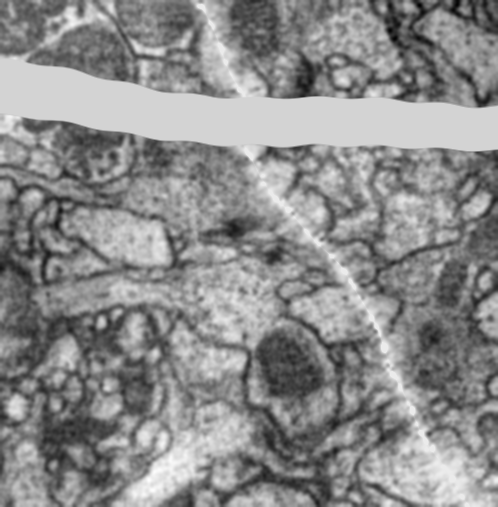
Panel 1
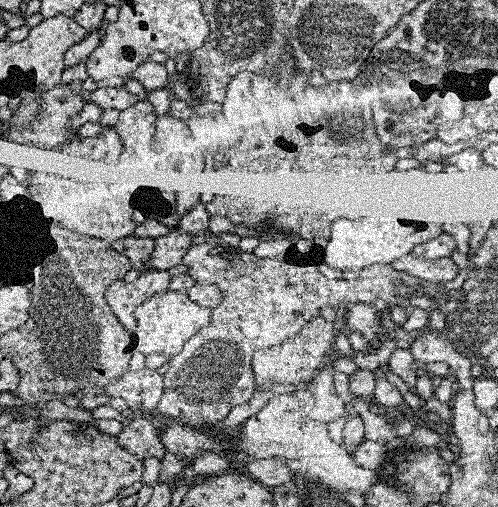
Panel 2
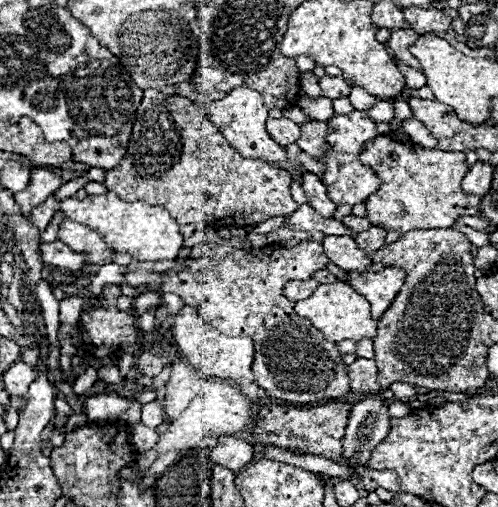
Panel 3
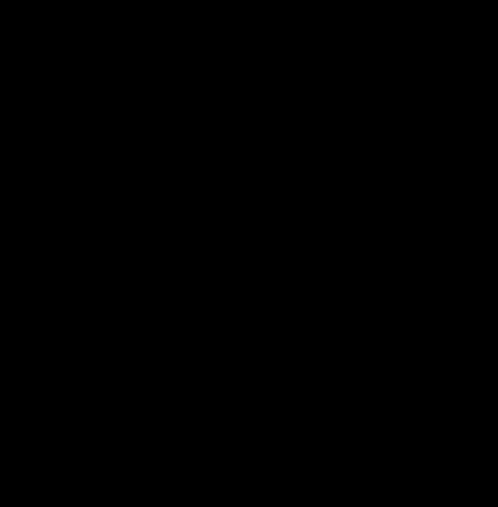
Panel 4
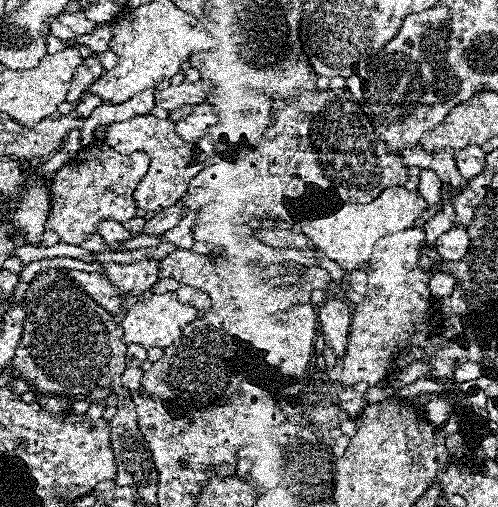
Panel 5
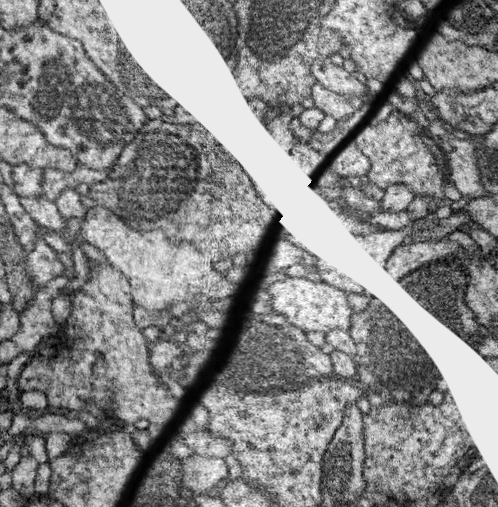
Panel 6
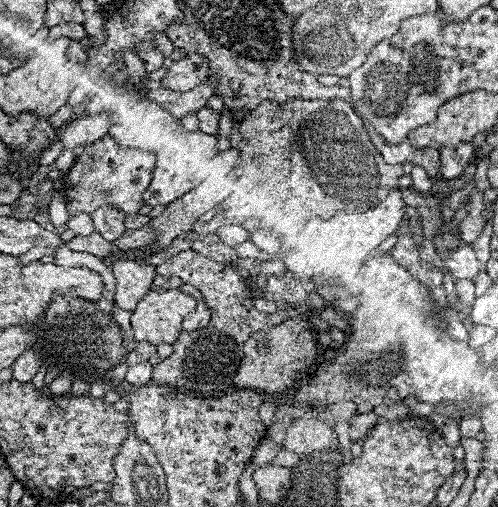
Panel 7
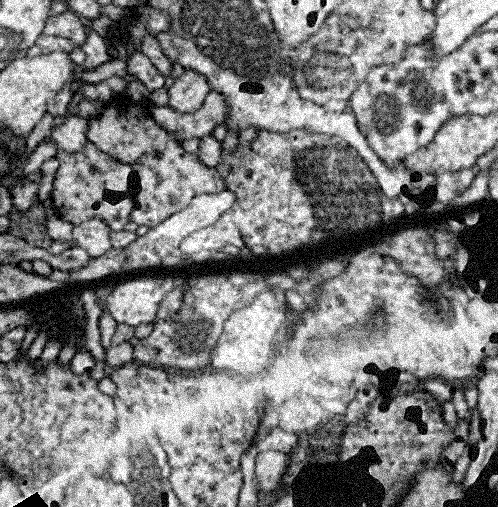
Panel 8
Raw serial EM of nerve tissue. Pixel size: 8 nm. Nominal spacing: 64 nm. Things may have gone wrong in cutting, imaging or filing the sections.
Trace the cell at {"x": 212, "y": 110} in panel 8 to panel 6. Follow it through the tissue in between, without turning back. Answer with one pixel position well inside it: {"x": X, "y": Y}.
{"x": 329, "y": 103}

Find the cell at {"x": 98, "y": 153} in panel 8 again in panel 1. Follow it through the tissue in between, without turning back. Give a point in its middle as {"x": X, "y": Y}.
{"x": 408, "y": 220}

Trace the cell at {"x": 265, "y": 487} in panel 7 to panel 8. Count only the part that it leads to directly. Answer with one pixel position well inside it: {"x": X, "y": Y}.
{"x": 270, "y": 466}

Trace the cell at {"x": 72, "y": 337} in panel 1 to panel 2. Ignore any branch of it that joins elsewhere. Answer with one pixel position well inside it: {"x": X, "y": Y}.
{"x": 479, "y": 499}

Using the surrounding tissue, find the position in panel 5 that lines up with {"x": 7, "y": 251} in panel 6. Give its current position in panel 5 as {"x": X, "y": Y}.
{"x": 493, "y": 233}

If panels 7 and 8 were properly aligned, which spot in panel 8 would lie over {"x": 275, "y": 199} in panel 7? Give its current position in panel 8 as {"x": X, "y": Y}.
{"x": 280, "y": 237}

